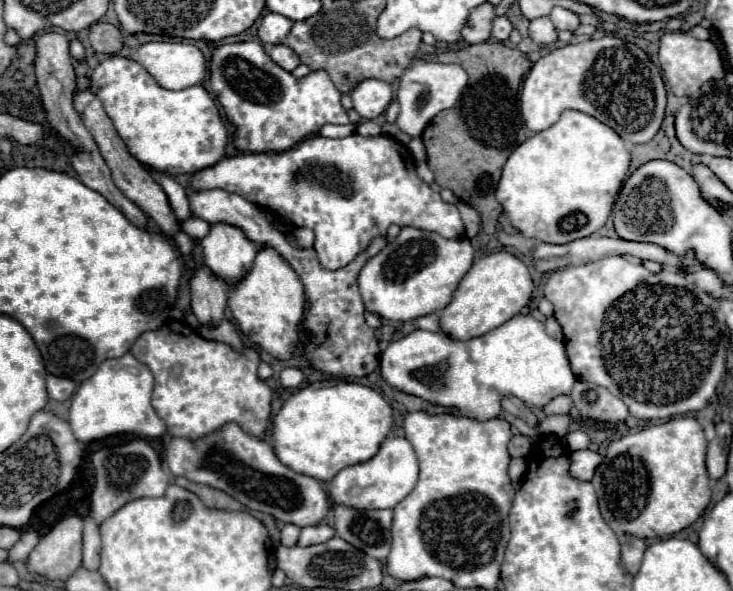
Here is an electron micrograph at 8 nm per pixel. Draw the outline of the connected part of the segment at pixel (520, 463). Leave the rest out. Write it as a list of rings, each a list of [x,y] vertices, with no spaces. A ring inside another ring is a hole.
[[[512,459],[512,461],[510,461],[510,467],[508,467],[508,477],[510,477],[510,481],[512,481],[514,485],[518,485],[520,479],[524,477],[524,473],[526,473],[526,461],[524,461],[524,459]]]

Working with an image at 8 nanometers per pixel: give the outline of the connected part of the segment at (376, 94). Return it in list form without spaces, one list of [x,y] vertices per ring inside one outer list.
[[[366,79],[354,89],[352,101],[362,119],[378,119],[392,101],[392,87],[380,79]]]

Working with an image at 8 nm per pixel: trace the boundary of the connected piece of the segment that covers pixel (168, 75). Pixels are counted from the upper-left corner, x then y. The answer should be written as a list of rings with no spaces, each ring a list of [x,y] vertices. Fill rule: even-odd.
[[[174,41],[144,43],[134,59],[164,89],[186,89],[198,85],[206,75],[206,61],[196,45]]]

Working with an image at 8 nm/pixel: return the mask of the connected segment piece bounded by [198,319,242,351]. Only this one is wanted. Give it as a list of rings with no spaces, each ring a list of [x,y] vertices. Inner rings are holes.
[[[222,319],[216,327],[212,327],[212,325],[200,325],[198,333],[200,333],[204,339],[224,341],[224,343],[232,345],[236,351],[242,351],[242,337],[240,337],[240,333],[236,331],[234,323],[230,323],[228,319]]]

